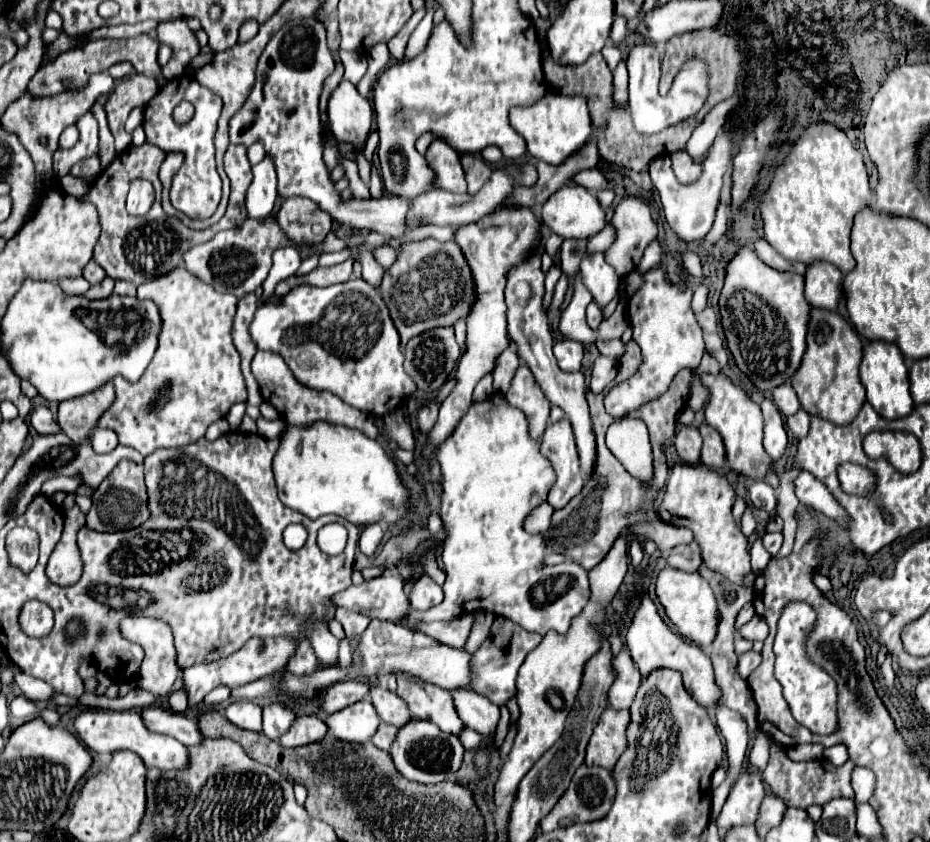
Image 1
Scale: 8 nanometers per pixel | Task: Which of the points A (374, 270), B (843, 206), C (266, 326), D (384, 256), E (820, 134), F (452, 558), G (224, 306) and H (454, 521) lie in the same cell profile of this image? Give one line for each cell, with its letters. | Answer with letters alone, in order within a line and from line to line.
A
B E
C
D
F H
G

